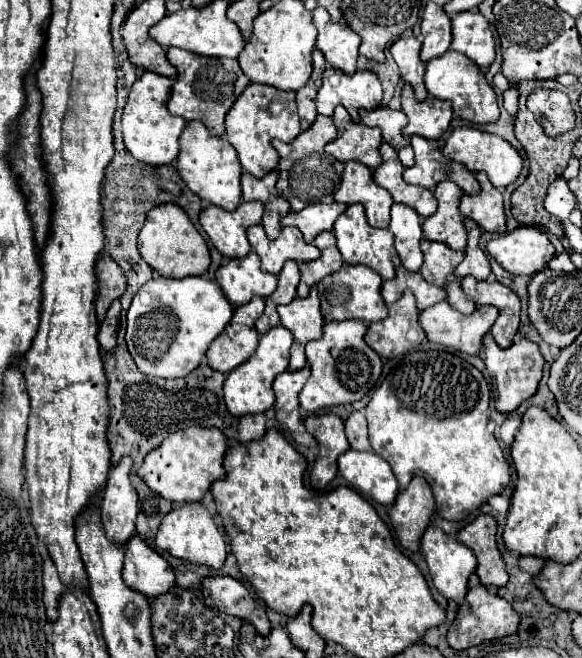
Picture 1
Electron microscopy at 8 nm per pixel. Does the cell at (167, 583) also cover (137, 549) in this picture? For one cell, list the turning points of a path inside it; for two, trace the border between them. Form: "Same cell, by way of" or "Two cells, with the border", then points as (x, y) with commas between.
Same cell, by way of (151, 568)

